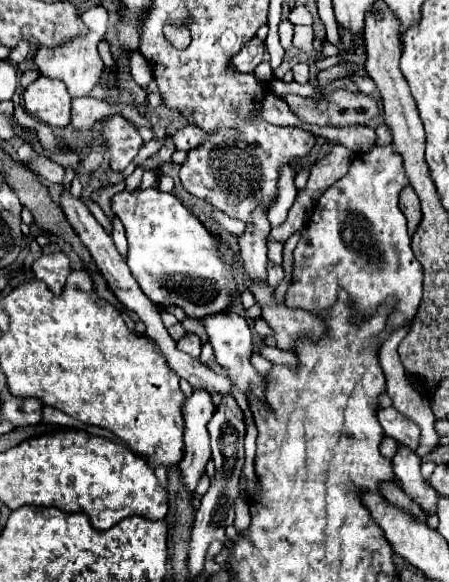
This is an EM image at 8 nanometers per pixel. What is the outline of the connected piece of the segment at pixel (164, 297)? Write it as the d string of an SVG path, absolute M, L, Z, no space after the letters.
M144 189L144 191L122 191L112 197L112 211L122 221L128 239L128 257L126 263L140 285L140 289L150 297L152 303L162 307L182 307L188 317L202 319L208 315L220 313L224 307L232 303L236 283L234 283L234 253L228 249L224 241L218 241L214 235L182 205L182 201L160 189Z

